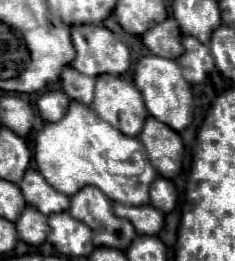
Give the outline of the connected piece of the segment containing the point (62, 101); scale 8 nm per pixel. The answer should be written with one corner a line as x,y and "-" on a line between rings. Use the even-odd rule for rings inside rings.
54,90
54,92
46,92
38,98
36,106
38,106
38,112
40,116
46,120
46,122
58,122
66,110
68,110
68,104
70,104
70,98
60,92
60,90

